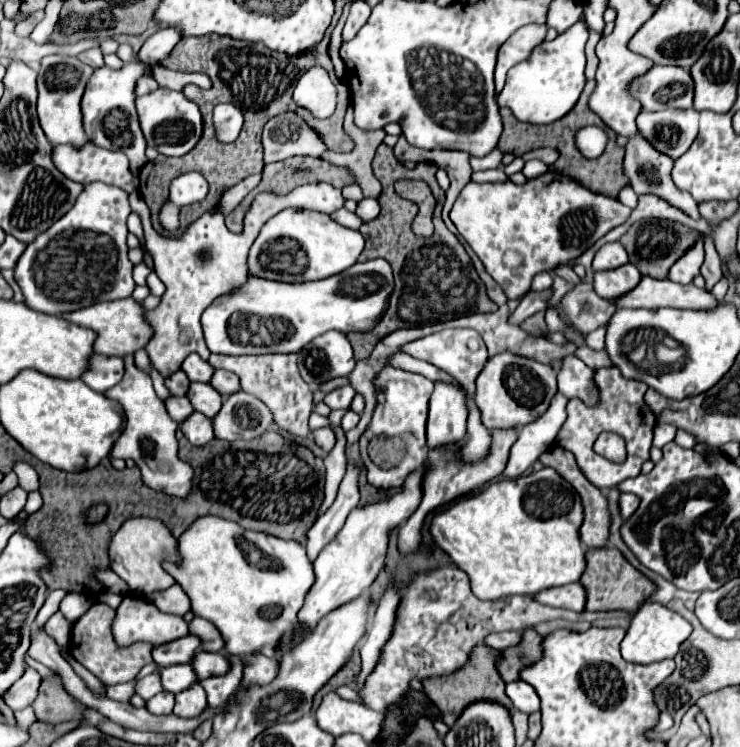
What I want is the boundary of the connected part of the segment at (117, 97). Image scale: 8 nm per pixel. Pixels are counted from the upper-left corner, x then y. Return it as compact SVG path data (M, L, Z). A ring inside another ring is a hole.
M136 61L126 63L118 71L114 71L110 67L94 69L94 73L86 85L86 93L82 97L82 115L84 115L84 129L86 129L88 139L96 147L102 147L108 151L124 151L126 157L130 159L132 173L138 173L140 167L148 161L144 155L146 141L140 131L138 115L136 115L136 107L134 107L134 97L136 97L134 87L142 75L146 75L144 67L138 65Z

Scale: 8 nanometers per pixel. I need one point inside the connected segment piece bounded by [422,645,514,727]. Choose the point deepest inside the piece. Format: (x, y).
(478, 679)

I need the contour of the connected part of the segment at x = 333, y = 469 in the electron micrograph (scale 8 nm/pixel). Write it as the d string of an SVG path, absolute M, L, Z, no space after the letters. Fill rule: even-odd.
M336 445L328 454L328 456L324 459L325 465L325 484L324 484L324 503L320 505L320 509L318 509L318 517L334 503L334 497L337 495L338 485L340 485L340 481L342 481L342 477L344 477L344 473L346 473L347 469L347 460L345 457L345 446L344 449L336 449Z

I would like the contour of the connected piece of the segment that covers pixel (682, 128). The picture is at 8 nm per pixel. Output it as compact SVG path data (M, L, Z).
M664 109L664 111L642 111L636 117L638 133L660 153L678 159L686 149L692 145L696 133L698 133L698 111L696 109Z

